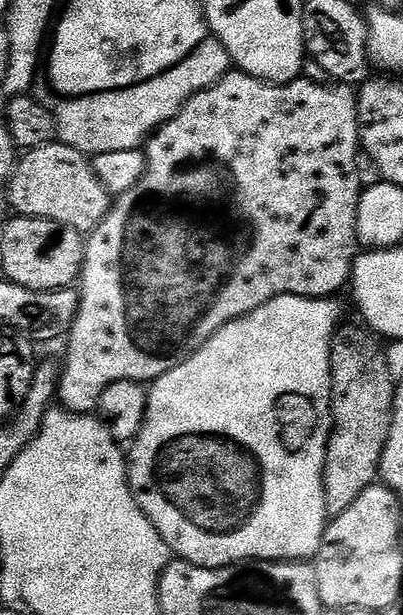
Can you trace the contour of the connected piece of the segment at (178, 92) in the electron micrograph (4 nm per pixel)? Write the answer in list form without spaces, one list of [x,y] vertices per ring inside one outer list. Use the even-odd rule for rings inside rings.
[[[206,37],[179,65],[167,69],[167,73],[159,73],[159,77],[151,77],[151,81],[107,93],[58,98],[58,103],[51,107],[58,140],[87,157],[138,150],[163,124],[171,121],[187,101],[203,93],[203,89],[211,89],[233,66],[233,58],[225,46],[215,38]]]

